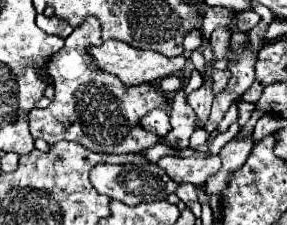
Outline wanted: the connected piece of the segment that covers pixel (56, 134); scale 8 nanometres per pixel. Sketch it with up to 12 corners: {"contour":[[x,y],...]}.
{"contour":[[87,16],[51,56],[55,96],[29,112],[33,138],[93,152],[143,152],[137,126],[171,112],[151,84],[95,68],[101,24]]}

